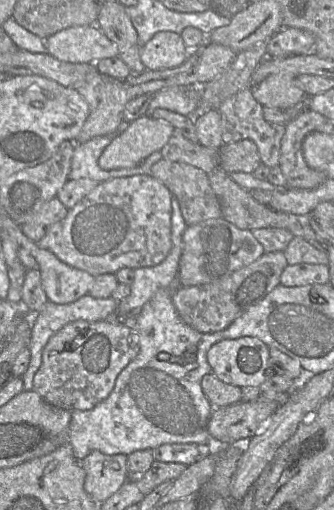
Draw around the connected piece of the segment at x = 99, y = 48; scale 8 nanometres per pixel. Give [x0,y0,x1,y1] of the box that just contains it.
[44,25,118,63]

